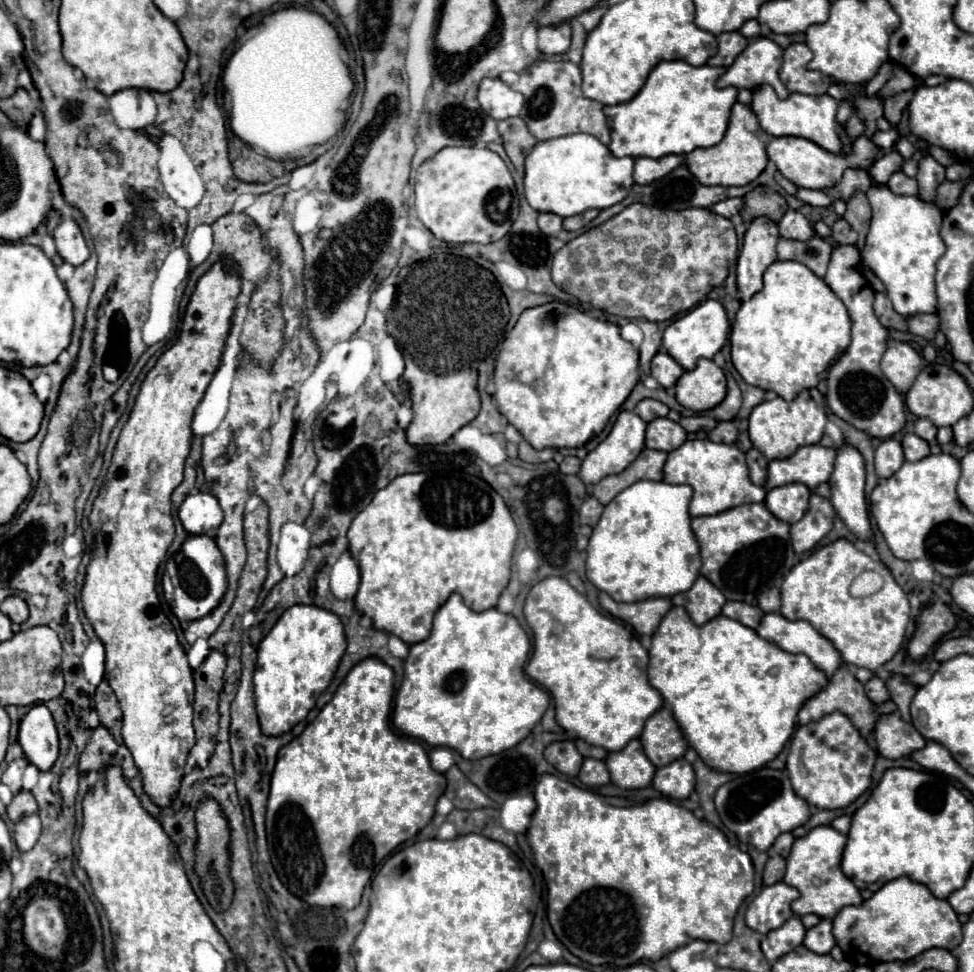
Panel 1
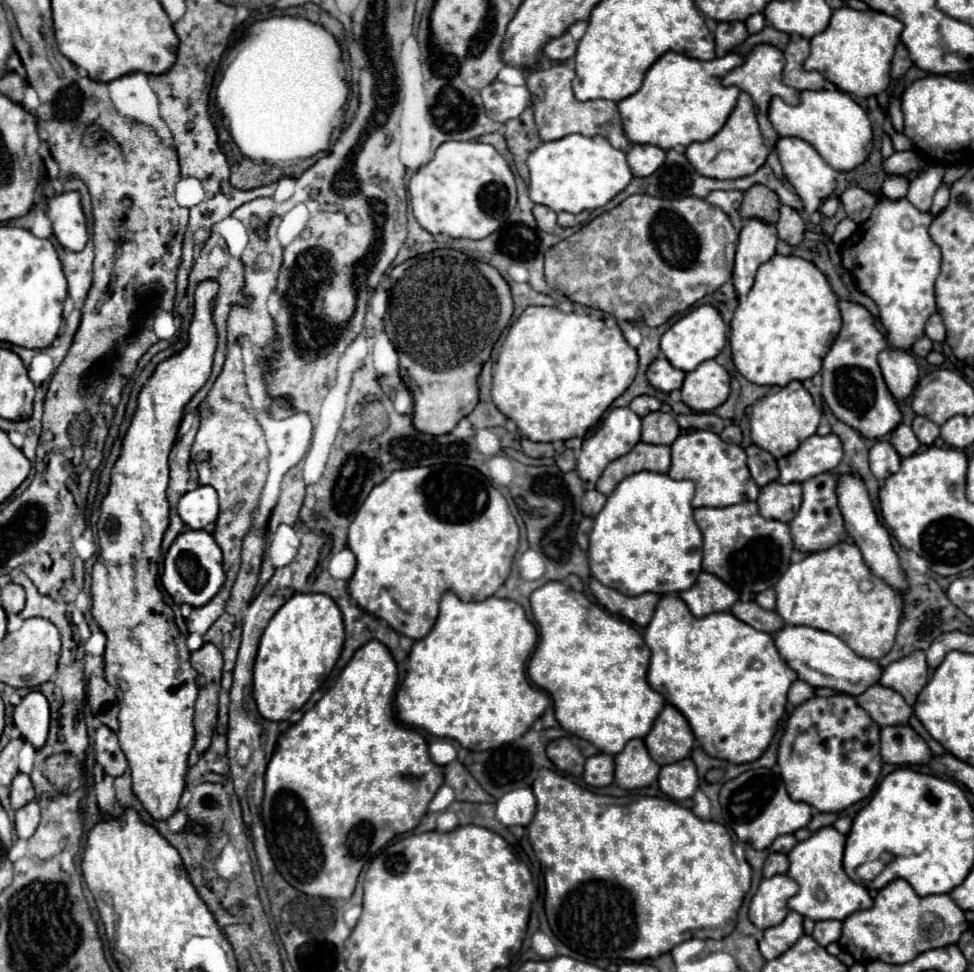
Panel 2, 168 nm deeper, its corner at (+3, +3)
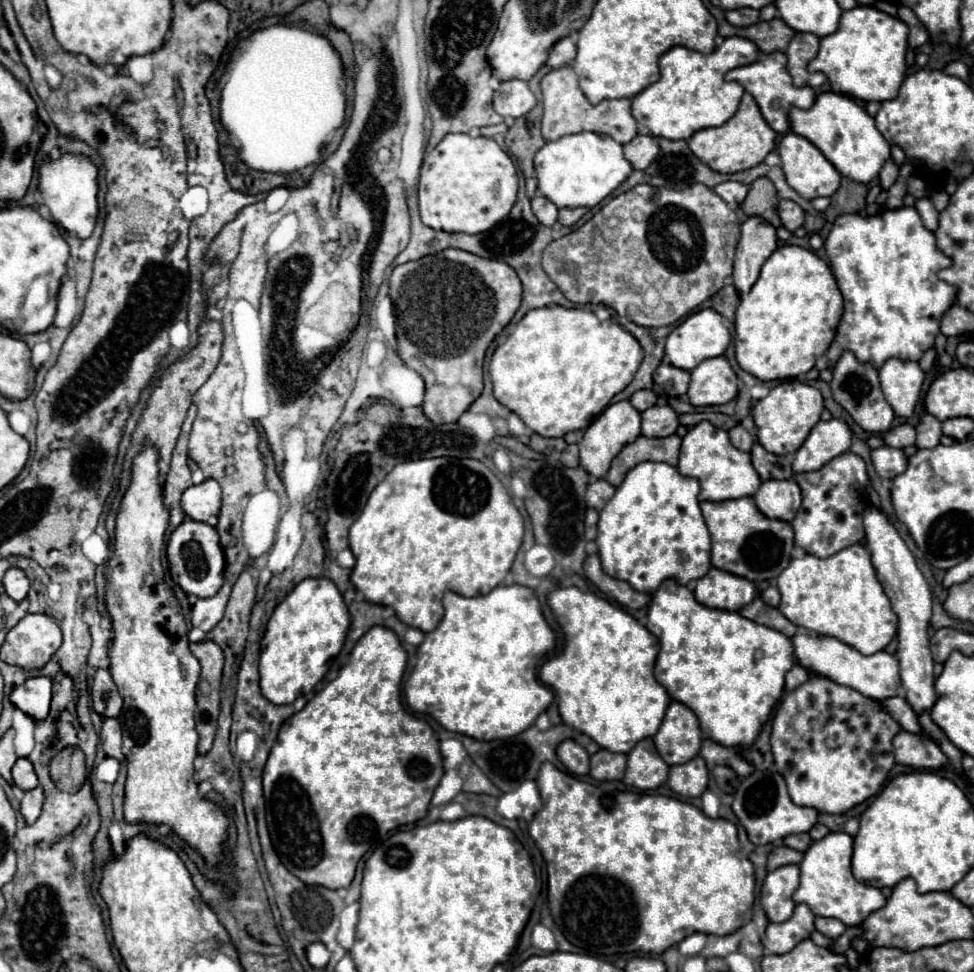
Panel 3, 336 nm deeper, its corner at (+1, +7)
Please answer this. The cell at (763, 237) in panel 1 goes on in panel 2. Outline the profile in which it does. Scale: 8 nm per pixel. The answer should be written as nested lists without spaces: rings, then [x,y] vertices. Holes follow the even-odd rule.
[[[747,219],[739,233],[733,283],[739,297],[745,297],[755,281],[755,273],[761,263],[775,255],[777,231],[775,225],[759,219]]]

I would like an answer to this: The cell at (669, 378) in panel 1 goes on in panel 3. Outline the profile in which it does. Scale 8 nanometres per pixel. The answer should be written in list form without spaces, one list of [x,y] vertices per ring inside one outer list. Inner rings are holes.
[[[661,363],[653,375],[655,383],[663,387],[663,391],[669,395],[669,397],[679,397],[679,395],[685,395],[687,393],[687,387],[689,387],[689,373],[683,371],[683,369],[677,369],[669,363]]]

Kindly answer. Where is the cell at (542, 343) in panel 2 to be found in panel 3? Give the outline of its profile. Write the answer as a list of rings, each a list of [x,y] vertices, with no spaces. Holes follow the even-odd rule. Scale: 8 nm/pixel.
[[[556,305],[533,309],[517,323],[507,341],[495,349],[489,373],[495,399],[517,413],[533,433],[539,433],[541,437],[563,437],[569,431],[587,429],[609,401],[633,381],[641,361],[643,349],[639,341],[612,321],[609,308],[598,305],[594,312],[590,306],[567,308]]]

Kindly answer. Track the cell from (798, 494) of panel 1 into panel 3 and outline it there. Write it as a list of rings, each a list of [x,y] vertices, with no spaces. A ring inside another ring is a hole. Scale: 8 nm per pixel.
[[[795,479],[765,481],[753,499],[761,513],[765,513],[769,519],[793,521],[801,507],[801,489]]]

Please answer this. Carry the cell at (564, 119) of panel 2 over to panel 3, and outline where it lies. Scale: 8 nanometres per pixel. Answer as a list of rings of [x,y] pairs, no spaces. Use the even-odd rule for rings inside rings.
[[[571,67],[553,69],[541,79],[541,91],[543,91],[543,121],[541,131],[547,141],[555,141],[559,137],[579,133],[579,131],[593,131],[593,133],[605,133],[613,137],[617,143],[625,145],[637,135],[637,121],[631,115],[631,101],[629,99],[607,99],[599,105],[591,105],[583,91],[579,89],[577,75]]]

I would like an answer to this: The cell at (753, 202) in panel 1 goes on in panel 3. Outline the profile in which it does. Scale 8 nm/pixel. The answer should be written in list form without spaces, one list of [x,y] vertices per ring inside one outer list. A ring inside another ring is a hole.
[[[759,177],[751,183],[751,189],[749,189],[745,201],[741,203],[741,209],[747,215],[761,217],[761,219],[769,221],[773,227],[779,227],[781,221],[777,215],[777,205],[779,205],[779,197],[777,197],[773,183],[767,177]]]

